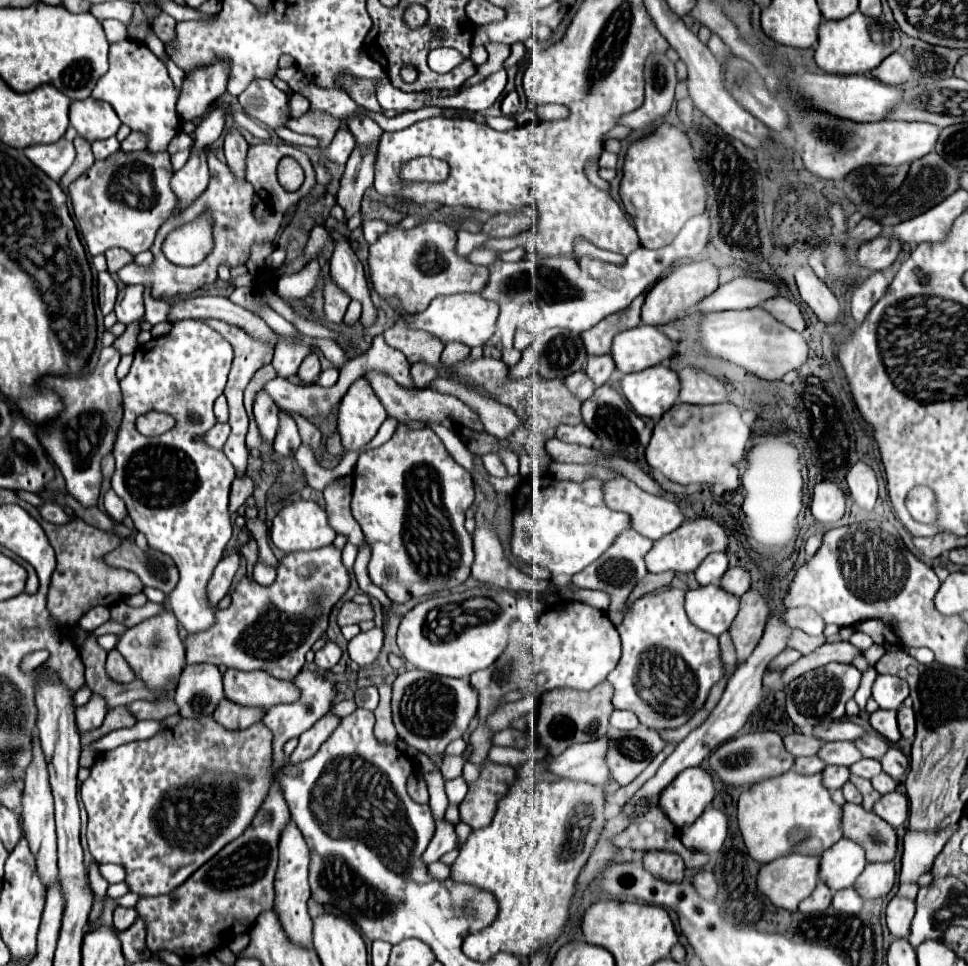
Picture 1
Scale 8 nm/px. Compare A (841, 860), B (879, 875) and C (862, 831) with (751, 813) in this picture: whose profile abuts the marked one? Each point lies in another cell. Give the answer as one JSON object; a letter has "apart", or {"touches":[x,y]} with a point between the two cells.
{"A":{"touches":[829,847]},"B":"apart","C":{"touches":[840,822]}}

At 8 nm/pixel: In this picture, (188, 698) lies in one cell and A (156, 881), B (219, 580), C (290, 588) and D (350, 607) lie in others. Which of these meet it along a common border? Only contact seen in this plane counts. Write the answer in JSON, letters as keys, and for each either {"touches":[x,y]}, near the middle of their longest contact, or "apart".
{"A":{"touches":[197,718]},"B":"apart","C":{"touches":[204,662]},"D":"apart"}

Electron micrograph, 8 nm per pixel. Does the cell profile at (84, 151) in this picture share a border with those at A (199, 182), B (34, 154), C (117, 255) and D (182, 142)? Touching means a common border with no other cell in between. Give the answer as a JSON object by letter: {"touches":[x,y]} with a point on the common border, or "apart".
{"A":"apart","B":{"touches":[71,163]},"C":"apart","D":"apart"}

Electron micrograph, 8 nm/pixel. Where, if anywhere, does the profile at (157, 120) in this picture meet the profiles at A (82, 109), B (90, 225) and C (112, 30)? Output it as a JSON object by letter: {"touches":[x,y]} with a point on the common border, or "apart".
{"A":{"touches":[110,105]},"B":{"touches":[156,151]},"C":{"touches":[119,40]}}

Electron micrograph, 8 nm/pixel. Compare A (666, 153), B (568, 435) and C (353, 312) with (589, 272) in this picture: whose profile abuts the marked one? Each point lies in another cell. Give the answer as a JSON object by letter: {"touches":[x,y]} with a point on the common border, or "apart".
{"A":{"touches":[675,235]},"B":"apart","C":"apart"}

